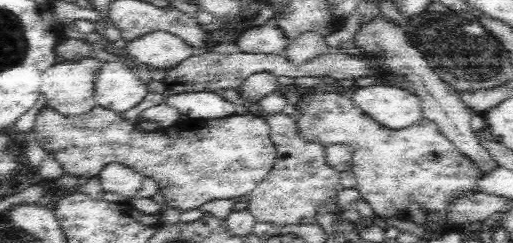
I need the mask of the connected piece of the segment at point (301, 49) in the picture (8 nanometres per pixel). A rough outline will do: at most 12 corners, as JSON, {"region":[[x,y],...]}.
{"region":[[319,33],[291,38],[283,54],[304,64],[334,50]]}

